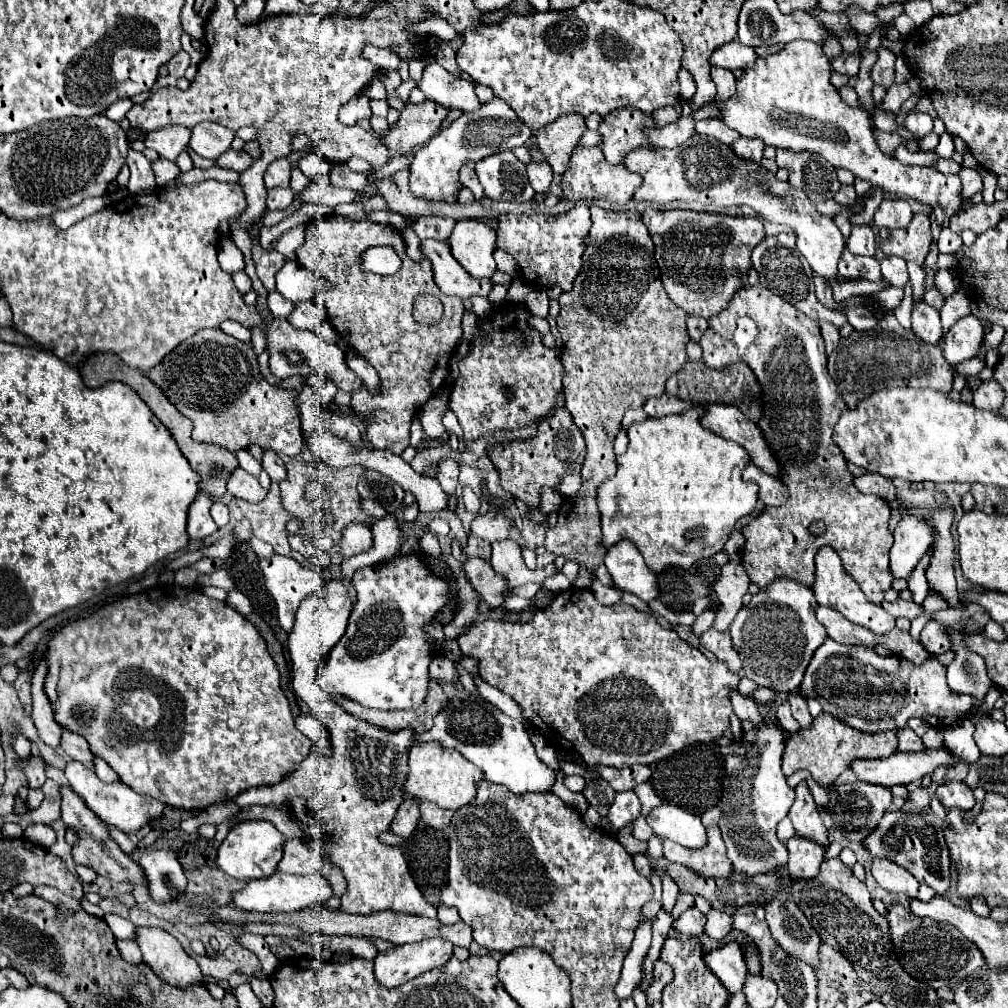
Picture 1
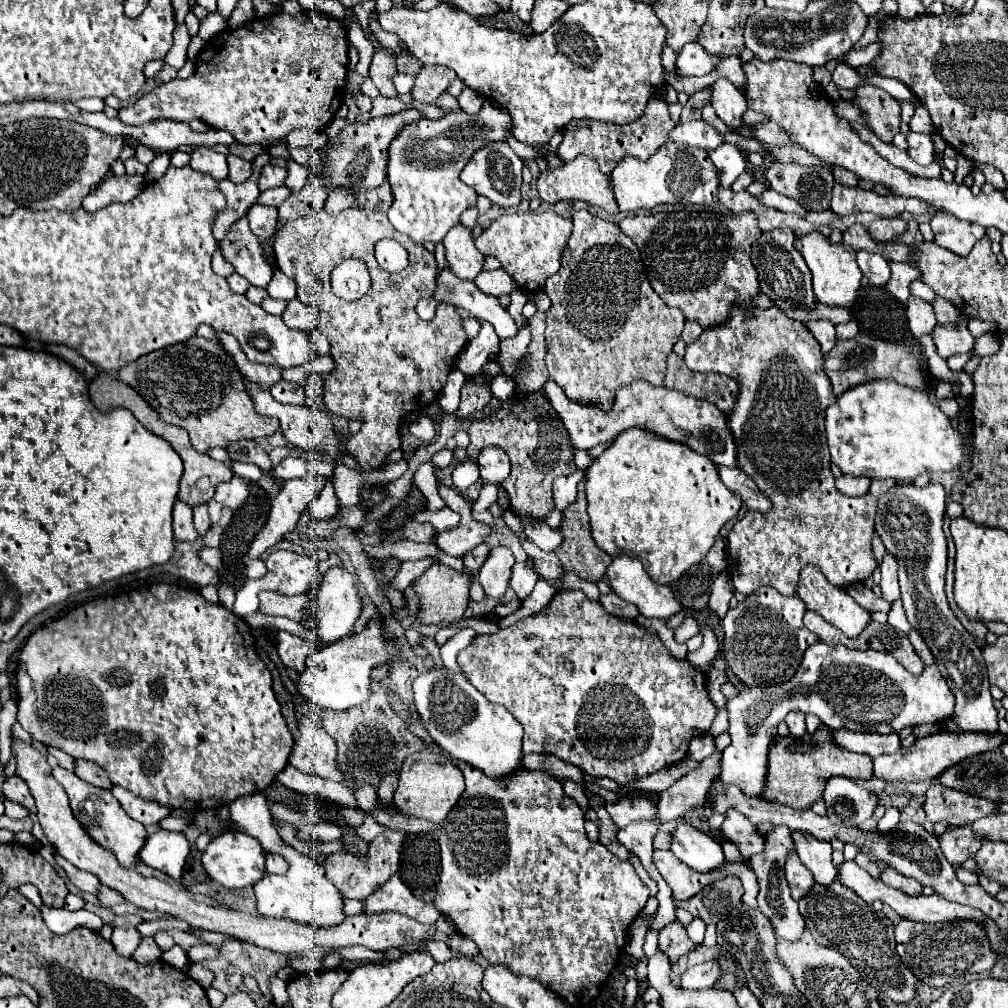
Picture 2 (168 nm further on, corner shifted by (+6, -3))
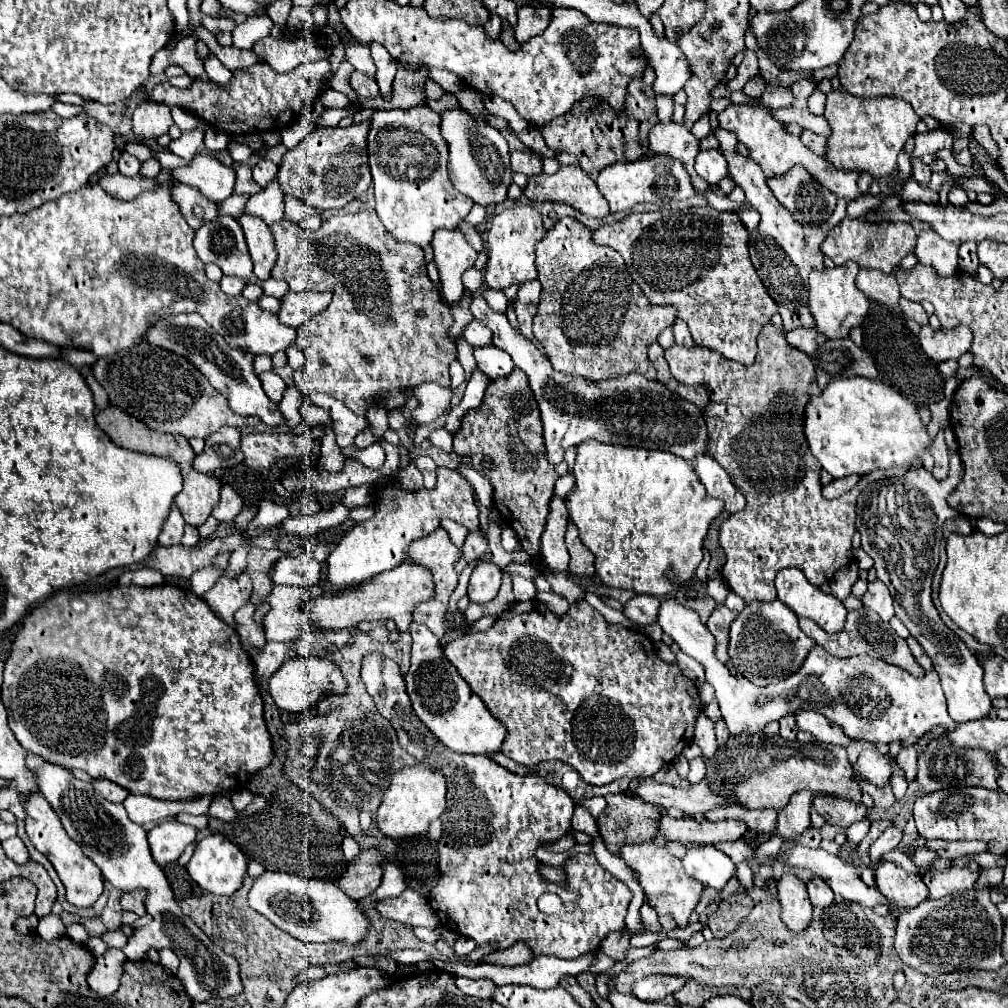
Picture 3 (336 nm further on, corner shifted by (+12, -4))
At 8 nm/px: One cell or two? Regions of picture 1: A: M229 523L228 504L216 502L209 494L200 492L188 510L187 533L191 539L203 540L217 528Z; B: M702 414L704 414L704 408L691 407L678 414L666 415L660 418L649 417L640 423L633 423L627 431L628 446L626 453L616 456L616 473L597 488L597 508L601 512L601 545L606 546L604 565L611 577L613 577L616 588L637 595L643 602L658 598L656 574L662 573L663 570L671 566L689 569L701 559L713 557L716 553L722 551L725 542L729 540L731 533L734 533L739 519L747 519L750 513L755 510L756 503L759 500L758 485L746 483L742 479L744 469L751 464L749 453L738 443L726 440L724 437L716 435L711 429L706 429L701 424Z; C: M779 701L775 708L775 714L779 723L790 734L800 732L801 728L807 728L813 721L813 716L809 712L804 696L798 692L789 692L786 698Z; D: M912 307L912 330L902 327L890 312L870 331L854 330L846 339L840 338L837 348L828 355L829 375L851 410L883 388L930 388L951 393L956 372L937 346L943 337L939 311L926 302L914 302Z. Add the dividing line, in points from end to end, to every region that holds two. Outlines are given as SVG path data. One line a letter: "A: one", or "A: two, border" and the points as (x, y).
A: two, border (215, 501), (210, 506), (209, 511), (212, 520), (218, 527)
B: two, border (606, 548), (621, 538), (627, 538), (640, 553), (645, 564), (655, 574)
C: two, border (786, 698), (793, 718), (801, 727)
D: two, border (912, 329), (912, 332), (920, 340), (936, 346)

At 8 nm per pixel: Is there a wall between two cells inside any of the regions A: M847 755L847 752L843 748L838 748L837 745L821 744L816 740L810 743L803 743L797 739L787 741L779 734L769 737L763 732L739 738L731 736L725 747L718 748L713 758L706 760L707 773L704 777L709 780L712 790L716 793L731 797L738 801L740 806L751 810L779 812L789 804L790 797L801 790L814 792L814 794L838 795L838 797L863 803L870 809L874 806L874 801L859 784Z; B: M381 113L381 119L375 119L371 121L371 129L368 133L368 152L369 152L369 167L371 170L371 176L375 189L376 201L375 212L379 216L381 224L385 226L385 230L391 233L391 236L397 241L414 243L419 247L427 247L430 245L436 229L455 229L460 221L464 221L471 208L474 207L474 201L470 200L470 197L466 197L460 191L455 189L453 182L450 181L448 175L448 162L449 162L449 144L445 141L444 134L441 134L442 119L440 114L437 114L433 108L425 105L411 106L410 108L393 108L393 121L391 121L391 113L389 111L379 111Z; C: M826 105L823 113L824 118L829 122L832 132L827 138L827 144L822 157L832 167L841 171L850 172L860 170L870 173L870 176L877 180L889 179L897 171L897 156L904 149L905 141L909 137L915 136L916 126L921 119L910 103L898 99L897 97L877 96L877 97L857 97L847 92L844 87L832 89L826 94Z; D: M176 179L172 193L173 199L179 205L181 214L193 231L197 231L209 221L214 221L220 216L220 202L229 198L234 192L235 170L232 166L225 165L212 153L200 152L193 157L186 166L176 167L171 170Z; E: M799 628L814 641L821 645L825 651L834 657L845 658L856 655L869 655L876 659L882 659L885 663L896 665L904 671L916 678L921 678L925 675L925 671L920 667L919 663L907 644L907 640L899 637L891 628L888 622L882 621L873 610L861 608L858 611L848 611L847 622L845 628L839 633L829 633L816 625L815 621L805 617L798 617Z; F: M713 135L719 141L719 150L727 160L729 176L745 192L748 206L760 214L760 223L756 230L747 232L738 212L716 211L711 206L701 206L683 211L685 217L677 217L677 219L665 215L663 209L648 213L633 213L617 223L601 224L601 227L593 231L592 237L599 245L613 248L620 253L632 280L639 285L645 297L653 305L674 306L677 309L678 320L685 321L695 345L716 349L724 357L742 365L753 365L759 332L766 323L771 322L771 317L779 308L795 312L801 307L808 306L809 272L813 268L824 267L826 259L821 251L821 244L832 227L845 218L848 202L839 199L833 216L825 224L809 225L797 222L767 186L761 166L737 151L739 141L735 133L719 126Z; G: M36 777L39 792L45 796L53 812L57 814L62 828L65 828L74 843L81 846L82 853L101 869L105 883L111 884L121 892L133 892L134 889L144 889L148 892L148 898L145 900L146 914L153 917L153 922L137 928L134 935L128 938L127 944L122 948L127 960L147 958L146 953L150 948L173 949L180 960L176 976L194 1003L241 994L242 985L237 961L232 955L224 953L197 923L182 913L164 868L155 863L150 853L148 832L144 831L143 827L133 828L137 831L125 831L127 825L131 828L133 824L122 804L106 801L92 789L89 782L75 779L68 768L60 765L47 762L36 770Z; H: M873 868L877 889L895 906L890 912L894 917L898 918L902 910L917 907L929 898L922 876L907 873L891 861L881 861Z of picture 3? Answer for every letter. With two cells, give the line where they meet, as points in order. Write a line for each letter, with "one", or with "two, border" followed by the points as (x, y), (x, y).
A: one
B: one
C: one
D: two, border (176, 182), (180, 181), (191, 185), (209, 198), (219, 202)
E: one
F: two, border (750, 232), (747, 242), (750, 263), (764, 286), (766, 293), (780, 307)
G: one
H: one

